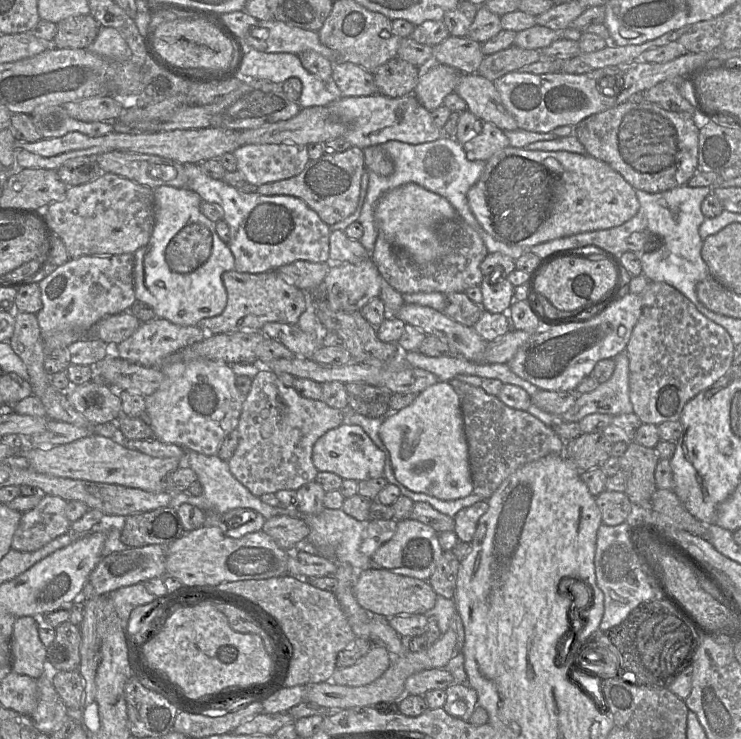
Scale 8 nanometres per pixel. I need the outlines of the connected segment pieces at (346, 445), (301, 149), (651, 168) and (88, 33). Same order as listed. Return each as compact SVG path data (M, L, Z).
M343 423L329 430L313 445L312 462L320 472L332 472L342 479L362 481L384 476L385 454L362 427Z
M248 144L233 152L237 170L245 180L261 186L299 175L310 161L307 146L285 144Z
M634 95L626 102L585 118L575 126L574 135L588 155L607 163L635 190L659 193L684 186L697 170L699 122L695 116L667 111L645 101L640 95Z
M91 14L71 16L56 24L52 46L62 49L87 49L101 27Z

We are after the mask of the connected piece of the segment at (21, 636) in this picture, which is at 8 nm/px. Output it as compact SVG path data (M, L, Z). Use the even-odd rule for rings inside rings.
M34 617L15 618L10 648L13 672L35 679L45 672L46 647L39 638L39 624Z

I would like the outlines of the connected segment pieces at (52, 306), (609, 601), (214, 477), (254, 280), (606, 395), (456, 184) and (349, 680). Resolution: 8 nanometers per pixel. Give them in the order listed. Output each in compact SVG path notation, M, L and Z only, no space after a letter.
M124 253L124 254L113 254L113 255L85 255L85 256L80 256L80 257L77 257L77 258L69 258L64 264L60 265L60 266L57 266L55 268L55 270L45 276L43 279L41 279L37 284L40 288L40 291L41 291L41 300L42 300L42 308L41 310L36 313L36 316L37 316L37 320L38 320L38 324L39 324L39 327L41 329L41 334L42 334L42 340L43 340L43 343L44 343L44 348L45 348L45 355L46 355L46 350L47 351L52 351L53 349L56 349L56 348L60 348L60 347L68 347L70 344L72 344L73 342L77 341L77 340L80 340L82 338L86 338L86 333L97 323L99 322L100 320L102 320L103 318L107 317L107 316L110 316L110 315L114 315L114 314L118 314L118 313L122 313L122 312L126 312L126 311L130 311L131 307L134 305L134 303L136 302L136 298L135 298L135 291L134 291L134 254L132 253Z
M628 521L616 526L602 523L597 531L595 574L597 585L604 594L604 614L599 627L600 631L607 631L617 626L644 602L662 600L660 590L630 543L628 532L631 525Z
M185 450L182 464L188 465L196 473L197 481L202 485L202 493L199 496L192 496L187 491L171 494L170 506L174 509L177 509L181 504L188 503L204 512L223 515L232 509L249 508L263 515L266 520L279 515L295 517L297 514L304 514L297 508L274 507L263 502L260 497L252 494L234 477L228 466L228 461L222 460L218 455L204 455L194 450Z
M231 270L222 274L222 281L227 292L225 309L221 314L204 318L198 324L208 334L260 331L268 322L295 325L307 307L303 292L278 271L253 274Z
M624 349L614 357L615 369L611 378L587 393L577 394L575 404L558 420L579 422L593 413L620 414L633 413L633 405L629 397L629 358Z
M443 135L435 141L418 145L392 140L375 146L381 146L392 158L394 171L387 177L379 176L370 170L367 171L369 175L368 192L358 222L363 227L363 235L359 242L370 255L373 252L378 236L378 228L375 223L375 211L378 202L388 191L408 183L415 183L447 199L457 211L458 216L479 234L488 253L499 252L517 260L528 250L519 246L509 246L494 239L482 228L471 212L467 201L467 192L480 178L486 163L481 160L469 160L463 150L462 143L458 142L454 137Z
M372 645L354 665L334 670L330 681L344 686L359 687L372 683L389 668L391 655L385 647Z

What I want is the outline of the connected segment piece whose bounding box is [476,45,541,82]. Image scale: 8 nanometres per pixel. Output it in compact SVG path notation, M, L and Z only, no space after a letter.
M515 45L485 56L476 72L480 76L494 82L500 77L516 72L523 66L541 59L539 50L522 49Z

